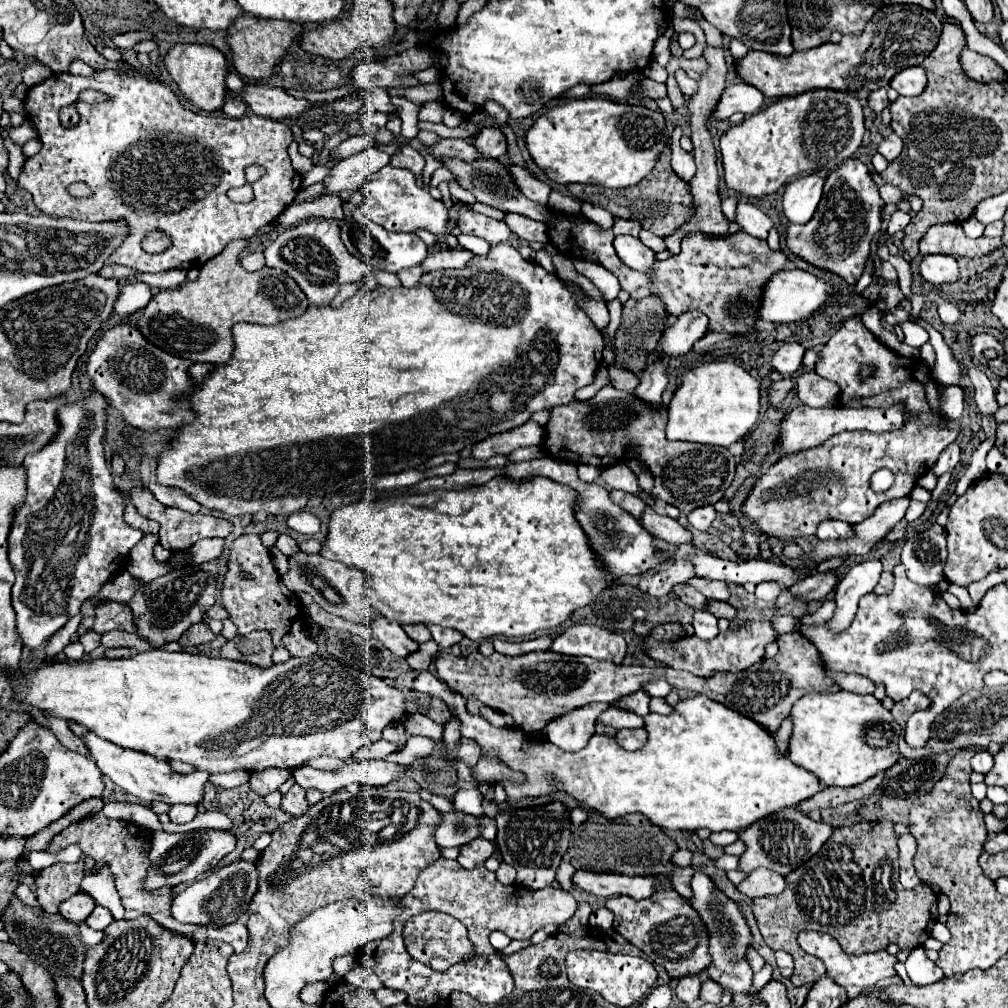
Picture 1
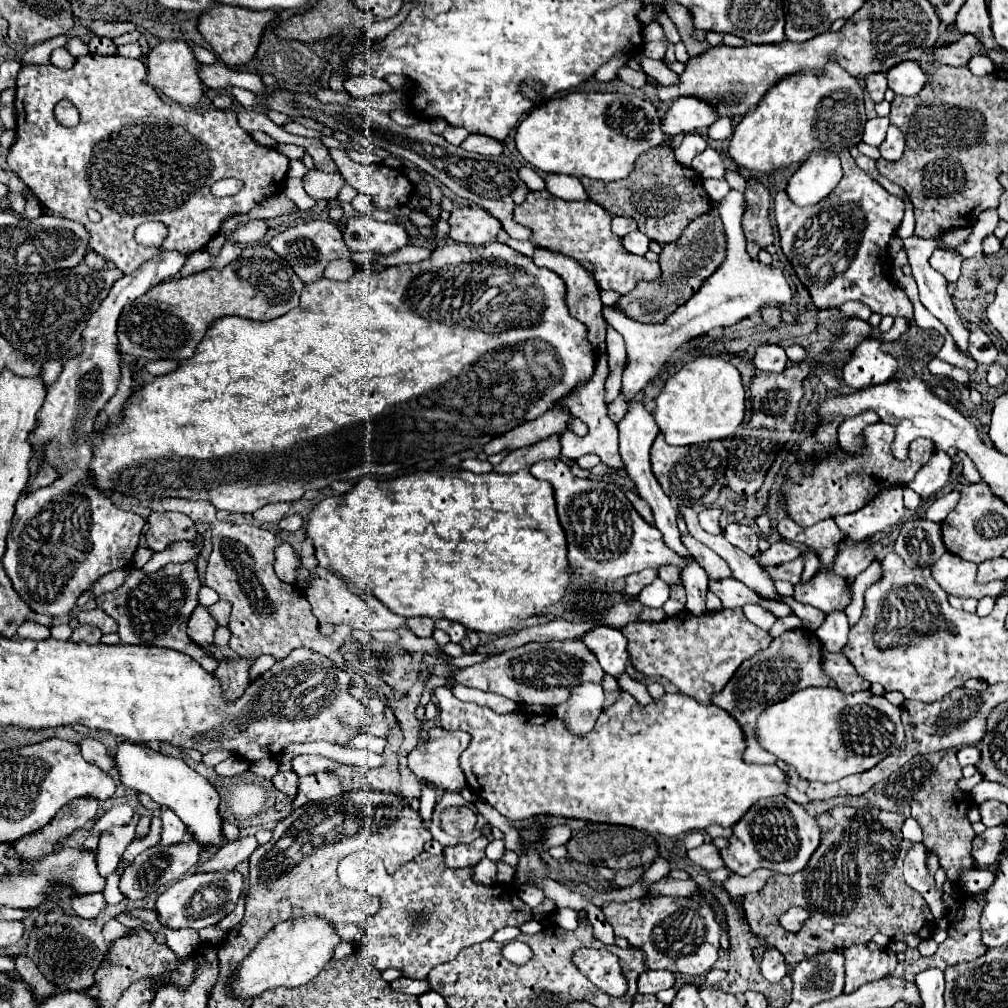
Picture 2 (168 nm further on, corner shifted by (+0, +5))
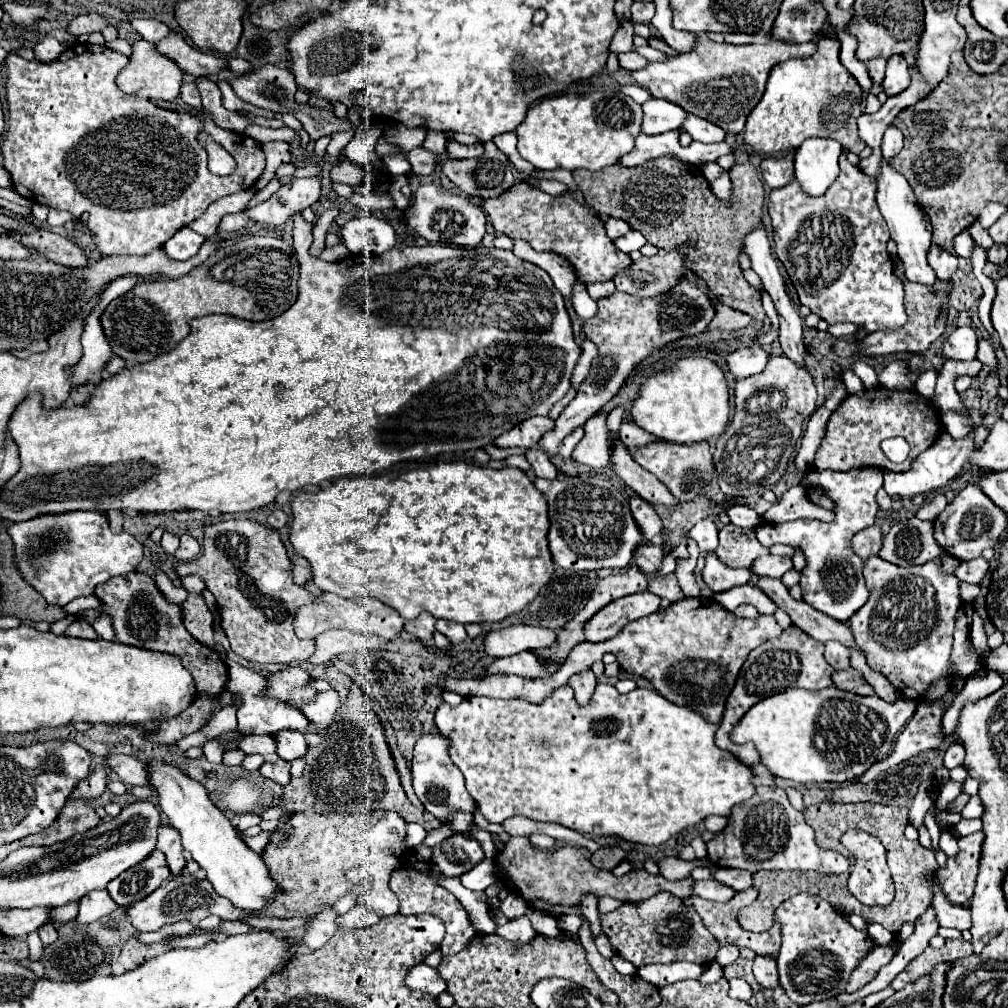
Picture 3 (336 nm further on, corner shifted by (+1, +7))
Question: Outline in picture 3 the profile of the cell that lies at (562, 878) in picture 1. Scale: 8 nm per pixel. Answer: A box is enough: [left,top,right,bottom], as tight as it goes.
[529,833,557,849]

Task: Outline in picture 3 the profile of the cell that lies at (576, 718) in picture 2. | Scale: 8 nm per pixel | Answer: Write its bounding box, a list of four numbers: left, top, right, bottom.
[569,671,597,705]

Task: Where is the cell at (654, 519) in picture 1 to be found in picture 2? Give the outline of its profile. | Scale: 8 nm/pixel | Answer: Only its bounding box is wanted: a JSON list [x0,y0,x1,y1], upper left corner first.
[680,533,732,579]

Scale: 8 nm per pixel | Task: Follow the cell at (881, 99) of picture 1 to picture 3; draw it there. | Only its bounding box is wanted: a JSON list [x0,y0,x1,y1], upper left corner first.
[867,57,885,85]

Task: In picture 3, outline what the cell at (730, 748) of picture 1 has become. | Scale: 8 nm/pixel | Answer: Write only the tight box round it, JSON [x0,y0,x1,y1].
[435,683,755,845]

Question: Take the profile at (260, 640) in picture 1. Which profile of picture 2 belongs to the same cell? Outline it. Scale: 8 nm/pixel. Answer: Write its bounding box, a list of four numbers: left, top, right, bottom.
[216,659,254,699]

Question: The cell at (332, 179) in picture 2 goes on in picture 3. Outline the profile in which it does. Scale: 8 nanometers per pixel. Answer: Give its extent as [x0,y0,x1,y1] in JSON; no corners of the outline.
[219,177,321,233]

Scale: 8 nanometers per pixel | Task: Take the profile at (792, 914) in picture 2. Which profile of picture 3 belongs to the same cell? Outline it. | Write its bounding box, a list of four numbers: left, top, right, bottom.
[775,893,875,1005]

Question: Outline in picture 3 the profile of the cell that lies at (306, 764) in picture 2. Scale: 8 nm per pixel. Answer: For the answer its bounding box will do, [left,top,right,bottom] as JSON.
[273,729,307,761]

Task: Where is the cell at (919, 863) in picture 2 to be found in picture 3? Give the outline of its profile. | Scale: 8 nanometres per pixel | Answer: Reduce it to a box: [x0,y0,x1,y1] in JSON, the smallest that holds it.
[933,879,971,931]

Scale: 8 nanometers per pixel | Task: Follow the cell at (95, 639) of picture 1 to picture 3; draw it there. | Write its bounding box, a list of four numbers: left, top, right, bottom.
[65,619,99,639]

